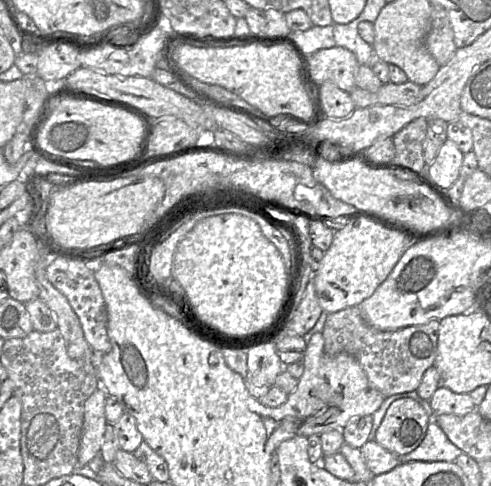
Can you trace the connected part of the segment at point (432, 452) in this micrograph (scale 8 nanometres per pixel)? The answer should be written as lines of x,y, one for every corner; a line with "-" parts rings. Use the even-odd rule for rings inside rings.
431,420
420,445
409,454
401,456
400,463
410,461
455,462
462,453
463,451
450,441
436,421

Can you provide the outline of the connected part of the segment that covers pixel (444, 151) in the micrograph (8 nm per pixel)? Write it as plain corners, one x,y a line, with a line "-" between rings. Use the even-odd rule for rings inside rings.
447,139
439,149
437,157
430,167
427,167
428,177
441,189
449,189
460,176
460,168
464,154
457,145

